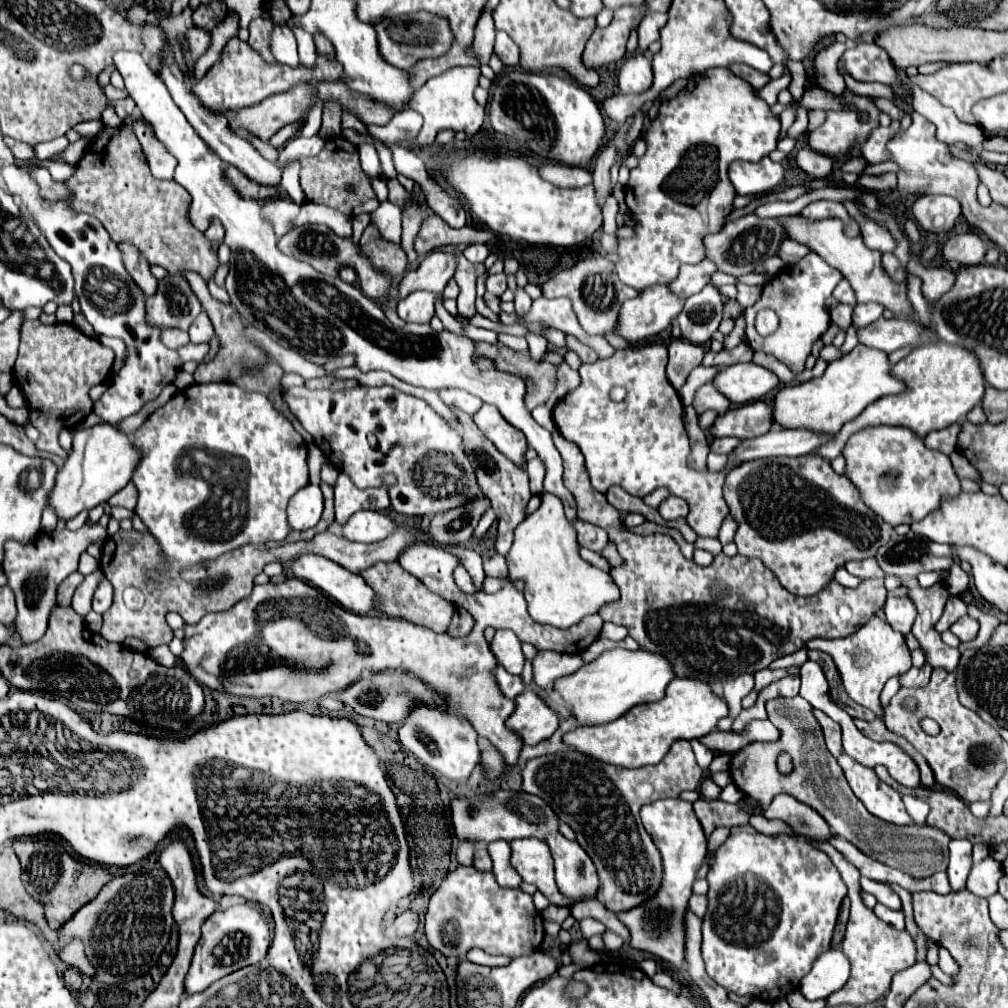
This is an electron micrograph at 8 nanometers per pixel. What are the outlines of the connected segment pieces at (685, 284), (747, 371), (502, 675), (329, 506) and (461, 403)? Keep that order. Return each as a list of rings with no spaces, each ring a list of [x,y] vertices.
[[[708,258],[694,266],[682,266],[678,278],[674,282],[670,282],[670,288],[676,290],[676,294],[688,298],[688,296],[700,292],[706,284],[710,284],[710,276],[714,272],[718,272],[718,270],[716,270],[714,262]]]
[[[754,362],[732,364],[720,370],[714,378],[714,386],[732,402],[746,404],[764,398],[780,384],[778,376]]]
[[[500,664],[492,670],[492,674],[494,674],[494,678],[496,678],[496,684],[500,686],[500,692],[506,696],[506,698],[510,698],[510,700],[514,700],[520,692],[524,692],[524,684],[522,684],[522,678],[520,676],[512,676],[512,674],[508,674]]]
[[[320,482],[320,488],[322,488],[322,492],[324,492],[324,514],[322,514],[322,520],[320,520],[320,524],[314,528],[314,536],[316,536],[318,532],[324,532],[324,530],[328,530],[328,528],[334,524],[332,488],[330,488],[330,484],[326,484],[326,482]]]
[[[454,388],[440,390],[440,398],[444,400],[444,404],[458,406],[460,410],[464,410],[468,414],[476,414],[476,410],[480,410],[480,406],[484,404],[478,396],[466,392],[466,390],[454,390]]]

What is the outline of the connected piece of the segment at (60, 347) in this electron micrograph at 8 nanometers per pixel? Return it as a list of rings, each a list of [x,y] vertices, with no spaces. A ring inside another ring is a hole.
[[[26,320],[22,326],[20,352],[14,366],[14,380],[28,398],[30,422],[42,432],[38,450],[68,456],[58,444],[58,432],[80,424],[92,412],[88,390],[106,380],[114,362],[114,350],[102,346],[96,338],[84,336],[76,326],[58,322],[46,326],[40,320]]]

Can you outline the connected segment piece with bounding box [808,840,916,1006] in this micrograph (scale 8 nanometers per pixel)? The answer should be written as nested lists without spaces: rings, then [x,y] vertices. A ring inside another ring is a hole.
[[[808,840],[814,848],[822,850],[824,854],[830,856],[830,860],[834,862],[834,866],[838,868],[842,880],[846,882],[848,886],[848,896],[852,900],[852,908],[850,908],[850,920],[848,920],[848,926],[846,926],[846,936],[842,940],[842,950],[846,952],[846,956],[850,958],[850,964],[852,964],[852,974],[850,974],[850,980],[836,992],[836,994],[830,994],[828,998],[828,1006],[836,1006],[836,1004],[854,1004],[854,1006],[860,1006],[860,1004],[868,1004],[868,1002],[874,1002],[876,998],[884,996],[884,992],[888,990],[890,982],[892,982],[892,976],[908,966],[912,966],[916,962],[916,950],[914,950],[914,942],[910,938],[910,934],[906,930],[898,932],[894,930],[892,926],[884,924],[882,920],[876,918],[876,914],[872,910],[868,910],[864,904],[862,904],[862,898],[860,898],[860,886],[858,886],[858,880],[860,880],[860,872],[844,860],[844,856],[834,848],[830,846],[828,842],[816,842],[816,840]]]

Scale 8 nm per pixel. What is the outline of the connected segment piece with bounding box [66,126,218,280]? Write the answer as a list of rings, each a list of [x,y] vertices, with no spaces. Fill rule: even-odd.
[[[104,126],[104,130],[90,142],[86,156],[78,162],[78,170],[66,180],[66,186],[74,194],[72,208],[76,212],[86,212],[98,218],[116,244],[132,242],[132,246],[148,258],[150,266],[158,264],[168,272],[180,268],[194,270],[202,274],[204,280],[216,272],[218,258],[212,254],[210,242],[188,220],[190,194],[174,180],[152,178],[142,146],[128,126]]]

